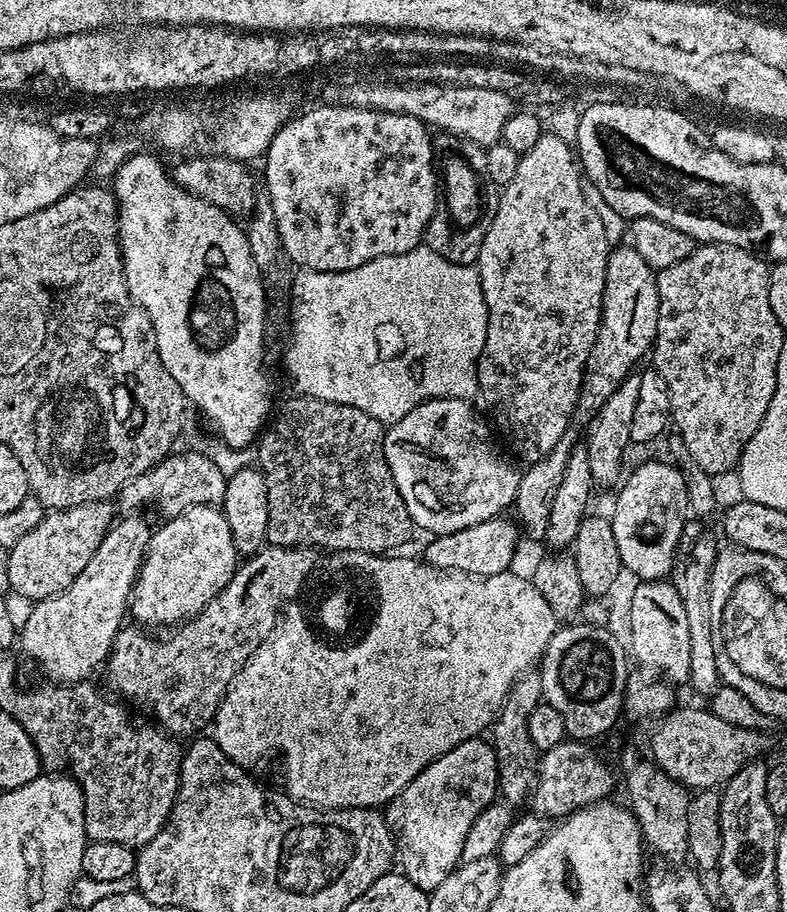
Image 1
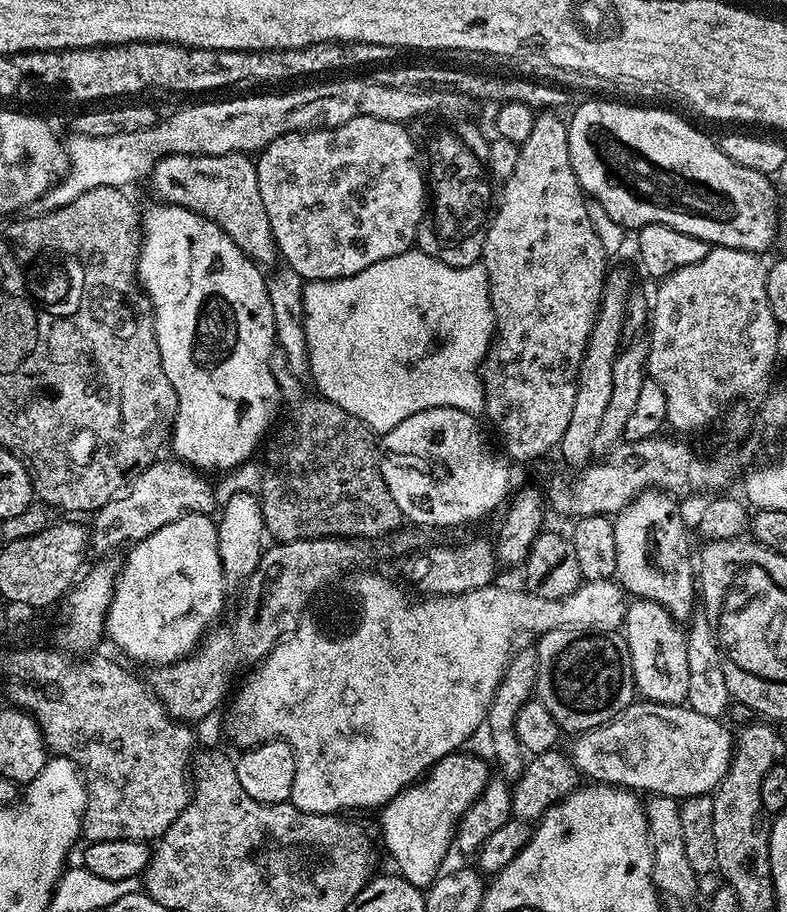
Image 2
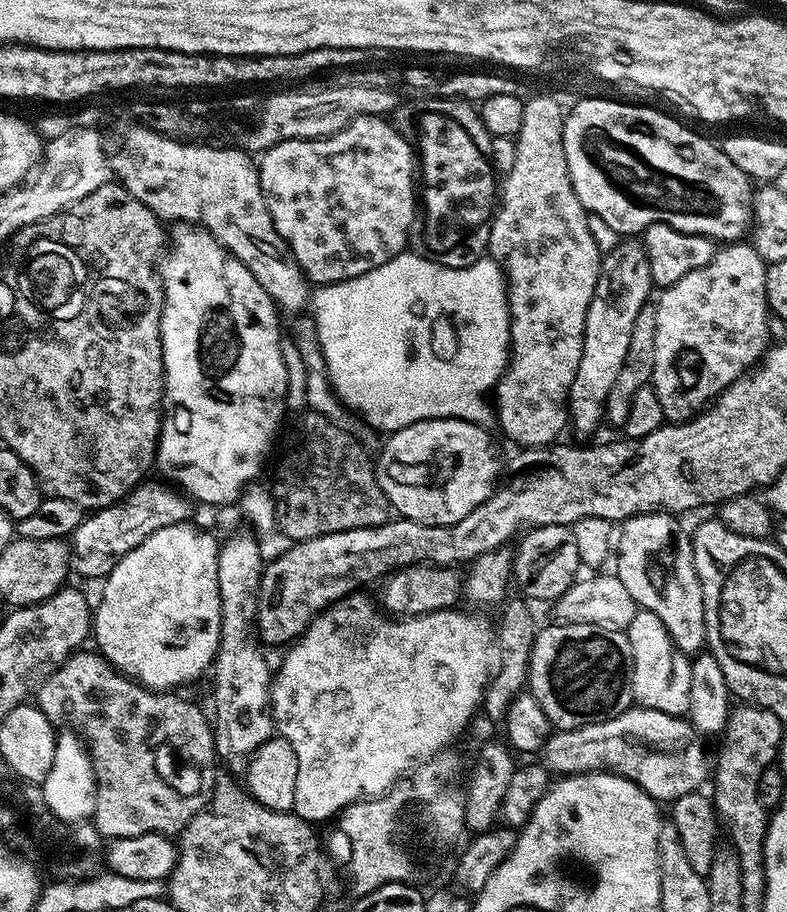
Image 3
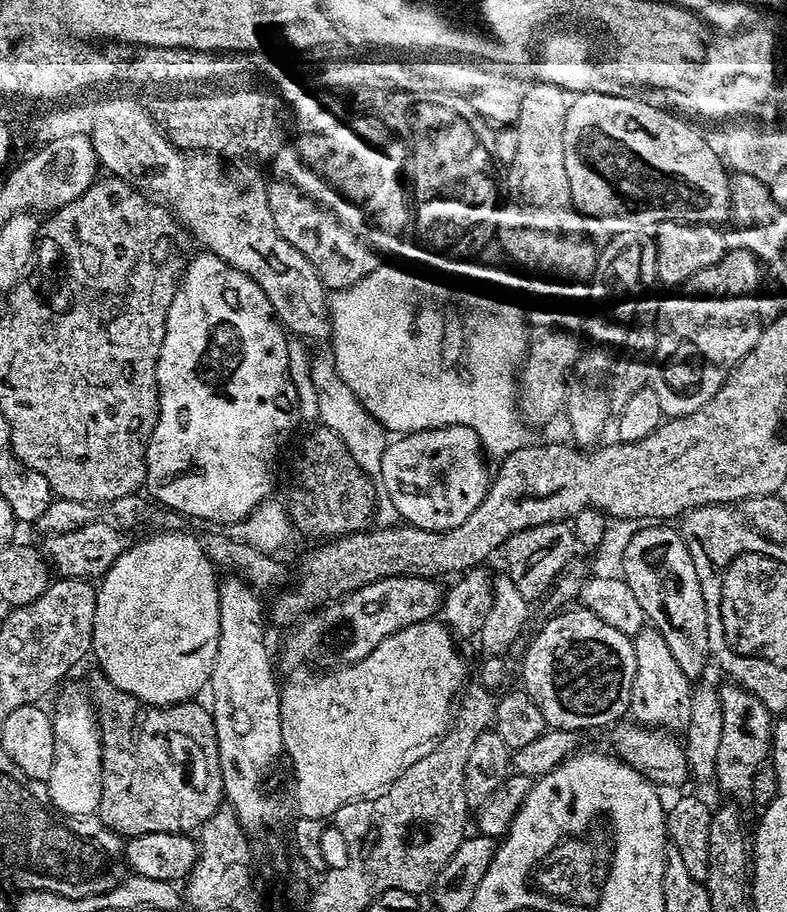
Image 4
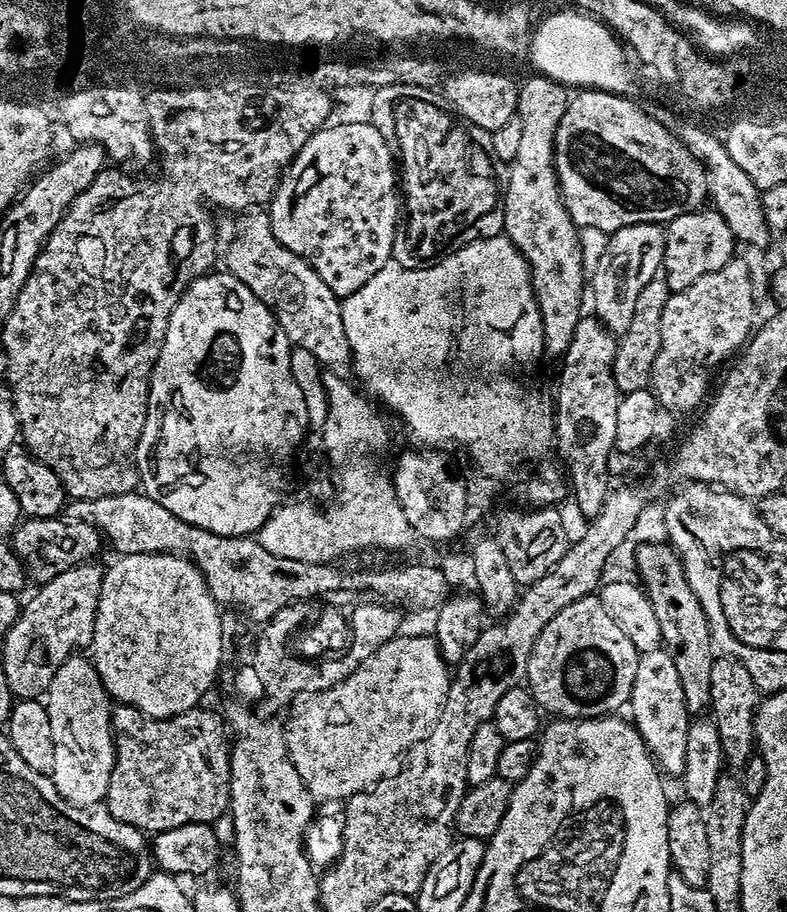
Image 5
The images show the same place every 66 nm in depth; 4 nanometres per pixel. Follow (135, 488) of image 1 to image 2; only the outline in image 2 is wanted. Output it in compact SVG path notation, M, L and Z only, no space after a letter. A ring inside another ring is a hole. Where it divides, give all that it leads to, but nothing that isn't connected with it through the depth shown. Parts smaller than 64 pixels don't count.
M169 458L164 468L162 464L151 464L141 476L137 476L133 492L125 491L106 506L96 509L96 529L93 527L90 532L90 548L93 553L112 554L119 544L131 545L135 541L146 540L150 534L162 530L164 524L180 516L187 516L189 512L212 514L217 511L218 500L216 504L211 486L203 480L205 477L197 469L175 458ZM164 504L168 509L164 509Z

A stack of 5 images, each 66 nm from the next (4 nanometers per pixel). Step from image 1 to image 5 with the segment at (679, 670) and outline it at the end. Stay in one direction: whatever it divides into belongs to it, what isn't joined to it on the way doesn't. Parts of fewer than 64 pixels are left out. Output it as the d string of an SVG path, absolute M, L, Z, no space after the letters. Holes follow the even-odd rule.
M663 647L640 653L638 671L634 674L634 686L627 707L632 708L631 723L644 739L648 754L656 762L665 777L679 778L686 770L686 734L690 715L683 698L681 679L677 667Z

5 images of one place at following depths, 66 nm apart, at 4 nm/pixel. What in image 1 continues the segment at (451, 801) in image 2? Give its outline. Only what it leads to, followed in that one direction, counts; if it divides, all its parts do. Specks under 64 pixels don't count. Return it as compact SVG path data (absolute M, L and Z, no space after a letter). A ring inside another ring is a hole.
M487 739L462 742L430 762L383 809L388 829L398 838L396 854L403 876L429 894L442 886L446 874L460 863L462 845L470 826L474 826L474 818L489 808L497 796L498 762Z

